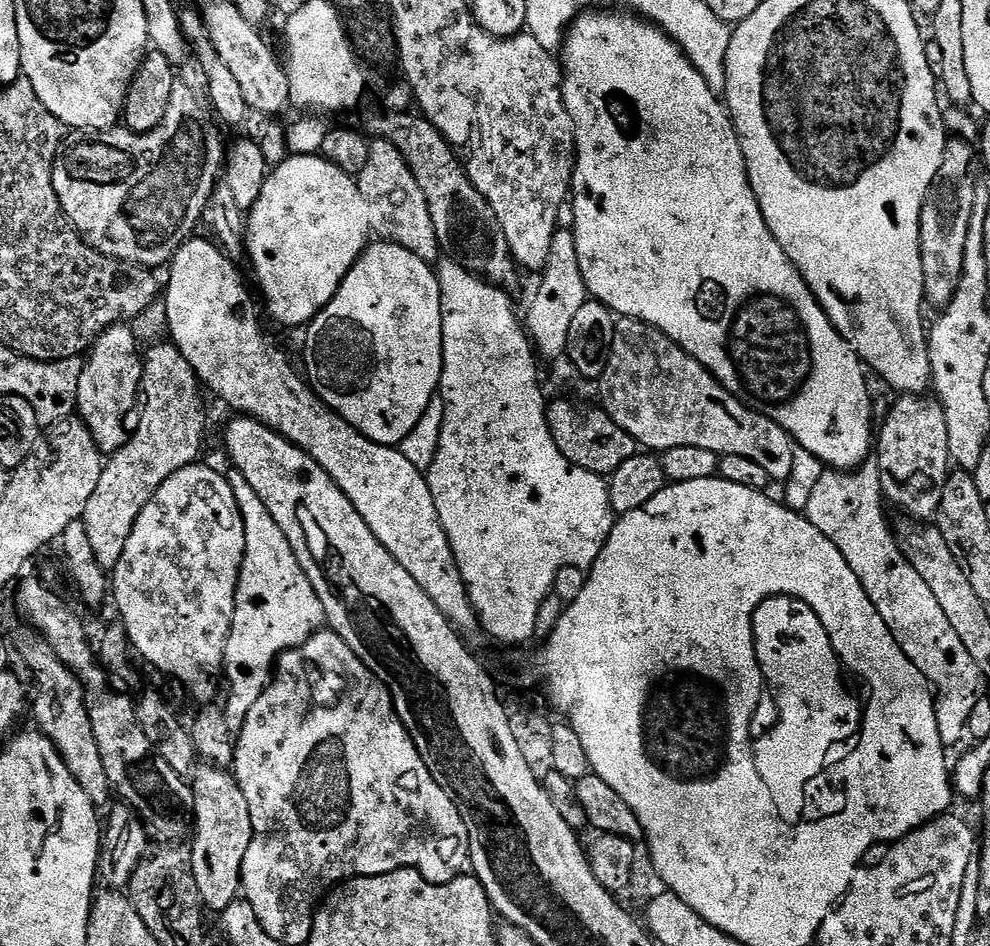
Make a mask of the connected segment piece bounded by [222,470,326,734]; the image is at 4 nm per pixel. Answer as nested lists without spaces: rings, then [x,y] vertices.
[[[235,470],[229,471],[227,478],[236,495],[246,530],[246,554],[236,587],[234,618],[224,651],[223,671],[226,688],[232,693],[228,701],[223,701],[222,707],[226,726],[236,734],[244,725],[246,714],[250,714],[250,706],[262,698],[278,657],[306,643],[325,627],[326,621],[322,602],[314,586],[310,586],[310,578],[306,578],[278,522],[274,522],[270,510],[266,510],[262,498],[254,494],[254,486],[250,486],[250,482]]]

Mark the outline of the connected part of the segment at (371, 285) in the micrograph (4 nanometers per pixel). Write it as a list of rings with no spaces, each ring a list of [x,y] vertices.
[[[369,243],[334,298],[307,325],[303,368],[306,379],[313,392],[366,439],[400,446],[437,395],[444,369],[443,317],[440,280],[433,265],[397,244]]]

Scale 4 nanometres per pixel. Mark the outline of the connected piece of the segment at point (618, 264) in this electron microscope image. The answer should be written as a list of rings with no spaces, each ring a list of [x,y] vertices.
[[[589,10],[580,13],[572,21],[562,45],[562,87],[564,90],[564,105],[572,119],[572,129],[576,131],[576,150],[570,185],[570,208],[572,204],[572,225],[570,225],[570,231],[574,238],[574,246],[578,252],[578,270],[582,272],[584,284],[588,287],[589,297],[600,304],[605,304],[617,317],[625,320],[641,320],[642,323],[658,329],[662,334],[666,334],[666,338],[670,338],[679,348],[686,350],[686,354],[693,356],[728,393],[732,396],[737,396],[743,404],[748,405],[749,408],[753,408],[755,412],[761,412],[766,418],[778,422],[778,426],[782,426],[782,430],[786,430],[791,434],[797,448],[805,448],[810,455],[817,456],[829,469],[855,470],[859,468],[861,464],[869,459],[868,451],[871,453],[874,448],[872,400],[868,397],[868,380],[864,377],[864,372],[866,373],[865,365],[860,357],[856,355],[855,350],[842,338],[842,334],[838,334],[838,330],[832,325],[830,318],[822,310],[822,306],[816,301],[812,291],[806,286],[806,282],[802,278],[800,271],[790,262],[790,258],[784,253],[782,246],[778,246],[774,234],[770,234],[770,230],[764,221],[762,210],[758,206],[758,198],[750,186],[750,178],[746,170],[746,162],[742,154],[740,139],[736,133],[735,126],[732,125],[732,117],[728,115],[727,107],[722,103],[721,97],[710,90],[710,86],[702,78],[702,74],[698,74],[698,70],[688,61],[684,51],[666,33],[657,28],[655,24],[628,10]]]

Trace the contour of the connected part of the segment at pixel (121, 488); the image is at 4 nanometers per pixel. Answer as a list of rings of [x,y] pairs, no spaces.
[[[156,342],[152,348],[143,353],[144,373],[142,374],[142,407],[139,409],[140,421],[131,429],[128,440],[116,452],[107,457],[102,478],[98,478],[98,487],[90,494],[90,502],[86,502],[83,522],[86,534],[90,534],[90,547],[94,549],[94,558],[98,558],[98,566],[106,570],[118,566],[118,558],[122,558],[122,550],[126,550],[126,538],[130,538],[130,530],[134,530],[134,522],[138,522],[138,514],[154,498],[158,486],[170,478],[178,470],[197,463],[201,459],[200,447],[204,444],[204,400],[200,397],[202,385],[195,370],[186,362],[186,358],[171,342]]]

